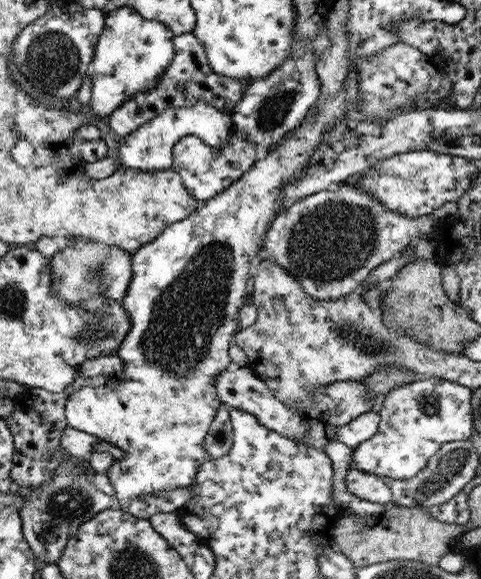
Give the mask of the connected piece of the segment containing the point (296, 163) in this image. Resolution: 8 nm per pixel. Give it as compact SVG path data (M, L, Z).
M345 84L341 88L341 92L333 98L333 100L327 100L323 98L323 94L317 98L317 101L311 109L307 112L305 121L301 126L297 128L297 131L290 133L287 137L282 138L282 142L276 145L267 155L261 155L257 162L249 170L241 176L241 179L233 184L227 191L224 191L221 195L218 195L215 199L204 201L200 204L197 211L187 218L171 224L159 238L145 244L141 249L133 252L132 267L133 276L132 282L129 283L128 294L122 298L122 302L125 306L125 311L129 313L131 317L131 330L129 334L125 336L125 340L121 342L121 347L117 350L117 357L123 361L123 376L119 382L106 382L103 386L97 388L92 386L83 386L79 388L77 392L73 392L72 396L67 400L65 411L67 426L73 427L89 434L93 434L99 439L101 443L111 443L117 445L117 447L125 451L125 458L119 458L115 460L115 463L111 465L107 470L107 475L115 487L115 495L119 506L123 510L127 510L128 506L133 503L135 497L141 497L147 495L147 493L155 493L155 491L165 491L165 489L177 489L179 487L187 487L194 484L197 472L201 468L201 464L209 462L209 453L205 449L205 436L208 436L209 428L212 426L213 420L217 416L217 412L220 410L221 402L219 400L219 394L217 394L217 388L215 385L215 379L221 371L225 371L227 366L231 364L229 360L229 354L227 354L227 348L231 346L231 340L233 340L233 330L237 330L237 314L241 312L241 307L245 306L245 295L249 294L254 275L254 268L256 267L256 255L260 252L260 247L265 243L265 233L272 226L273 219L276 218L277 207L281 207L280 191L286 184L290 184L297 175L301 175L301 171L305 170L305 165L308 162L309 156L314 152L314 149L320 145L320 140L323 134L336 124L337 121L341 121L345 110Z

